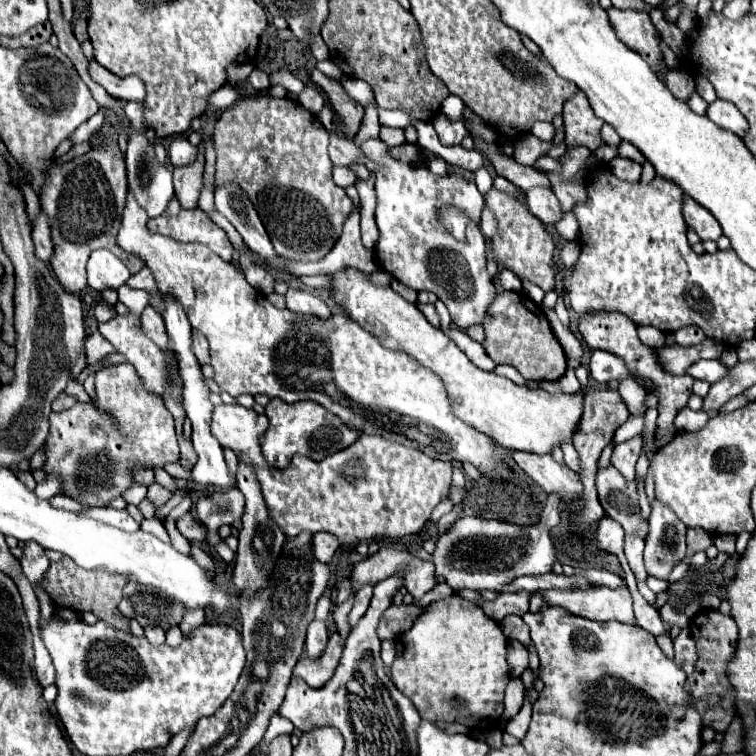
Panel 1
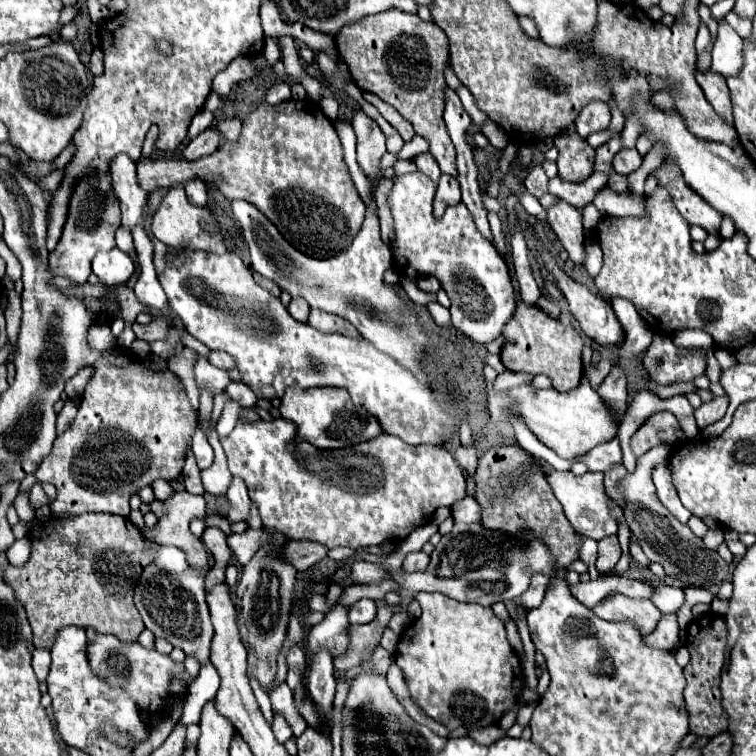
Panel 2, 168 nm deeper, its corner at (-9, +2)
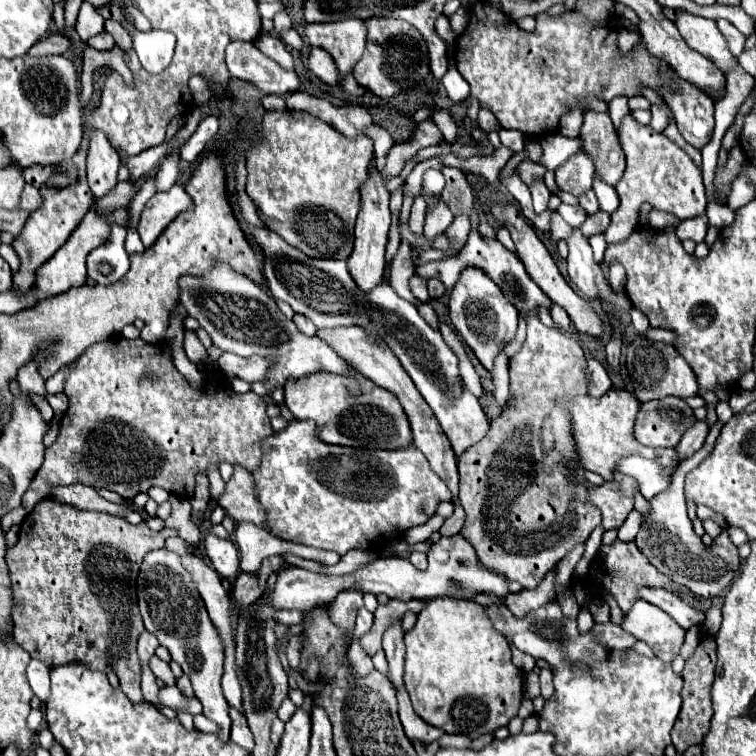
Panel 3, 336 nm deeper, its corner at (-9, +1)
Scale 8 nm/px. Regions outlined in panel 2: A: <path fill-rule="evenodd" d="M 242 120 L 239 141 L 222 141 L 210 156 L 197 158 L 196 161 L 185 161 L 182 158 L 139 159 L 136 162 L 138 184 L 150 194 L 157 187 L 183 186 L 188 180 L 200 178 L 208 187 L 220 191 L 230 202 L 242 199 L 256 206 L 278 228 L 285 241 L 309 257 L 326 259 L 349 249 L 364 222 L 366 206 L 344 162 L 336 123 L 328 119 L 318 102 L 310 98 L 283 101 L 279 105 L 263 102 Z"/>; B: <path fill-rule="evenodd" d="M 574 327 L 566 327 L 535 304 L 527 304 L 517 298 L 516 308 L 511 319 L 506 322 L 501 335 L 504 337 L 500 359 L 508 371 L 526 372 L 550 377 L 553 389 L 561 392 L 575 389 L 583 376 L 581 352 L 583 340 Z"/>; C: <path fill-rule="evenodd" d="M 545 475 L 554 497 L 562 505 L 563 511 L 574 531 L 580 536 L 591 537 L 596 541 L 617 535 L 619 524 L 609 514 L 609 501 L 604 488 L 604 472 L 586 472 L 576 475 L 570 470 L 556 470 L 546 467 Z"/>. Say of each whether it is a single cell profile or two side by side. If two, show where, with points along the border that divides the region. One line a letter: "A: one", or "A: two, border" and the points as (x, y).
A: one
B: one
C: one

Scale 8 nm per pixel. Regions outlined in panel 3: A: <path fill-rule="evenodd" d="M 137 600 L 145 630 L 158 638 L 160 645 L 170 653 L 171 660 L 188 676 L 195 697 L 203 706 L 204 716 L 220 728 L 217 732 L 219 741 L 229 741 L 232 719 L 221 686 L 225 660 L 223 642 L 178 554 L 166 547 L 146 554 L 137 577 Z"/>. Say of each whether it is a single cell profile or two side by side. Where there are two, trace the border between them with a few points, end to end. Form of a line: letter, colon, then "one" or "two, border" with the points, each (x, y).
A: one

